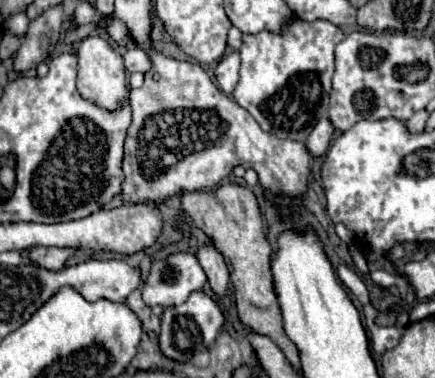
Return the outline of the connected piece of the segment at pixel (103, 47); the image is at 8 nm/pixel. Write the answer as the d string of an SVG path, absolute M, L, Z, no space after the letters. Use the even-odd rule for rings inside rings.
M88 36L78 44L78 90L84 98L104 106L106 110L114 110L128 98L126 74L122 56L112 48L112 44L104 36Z

